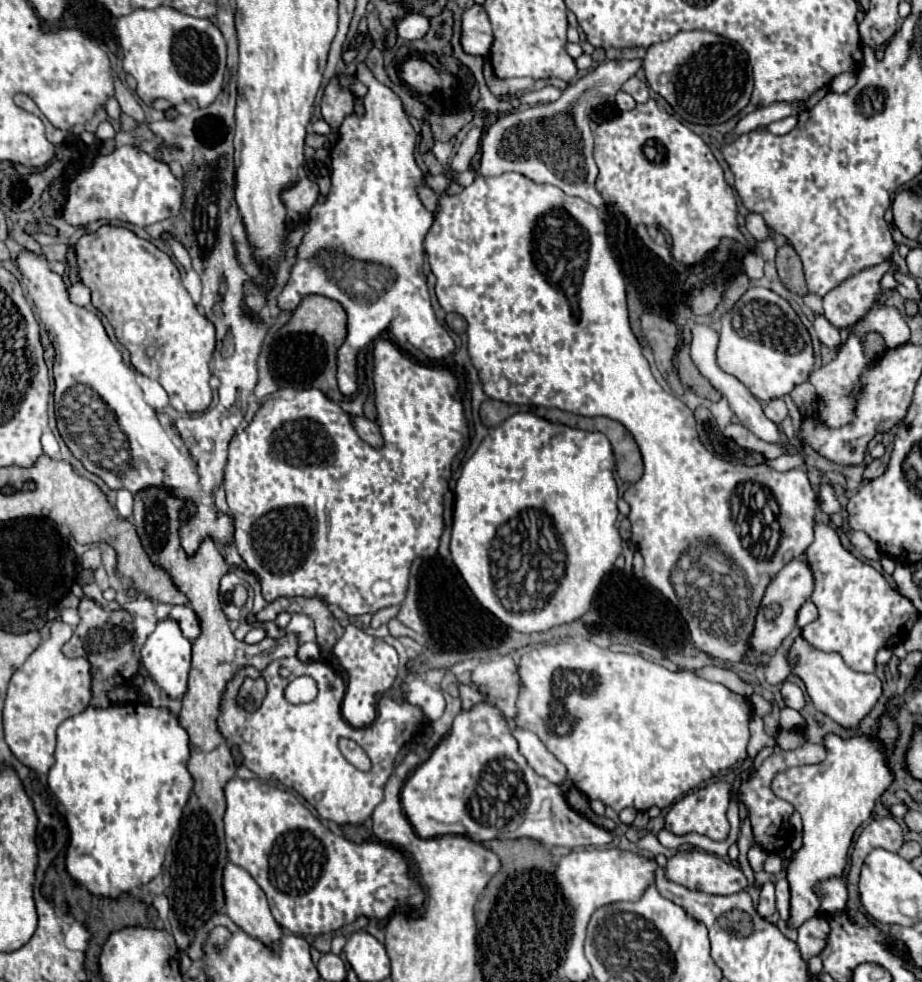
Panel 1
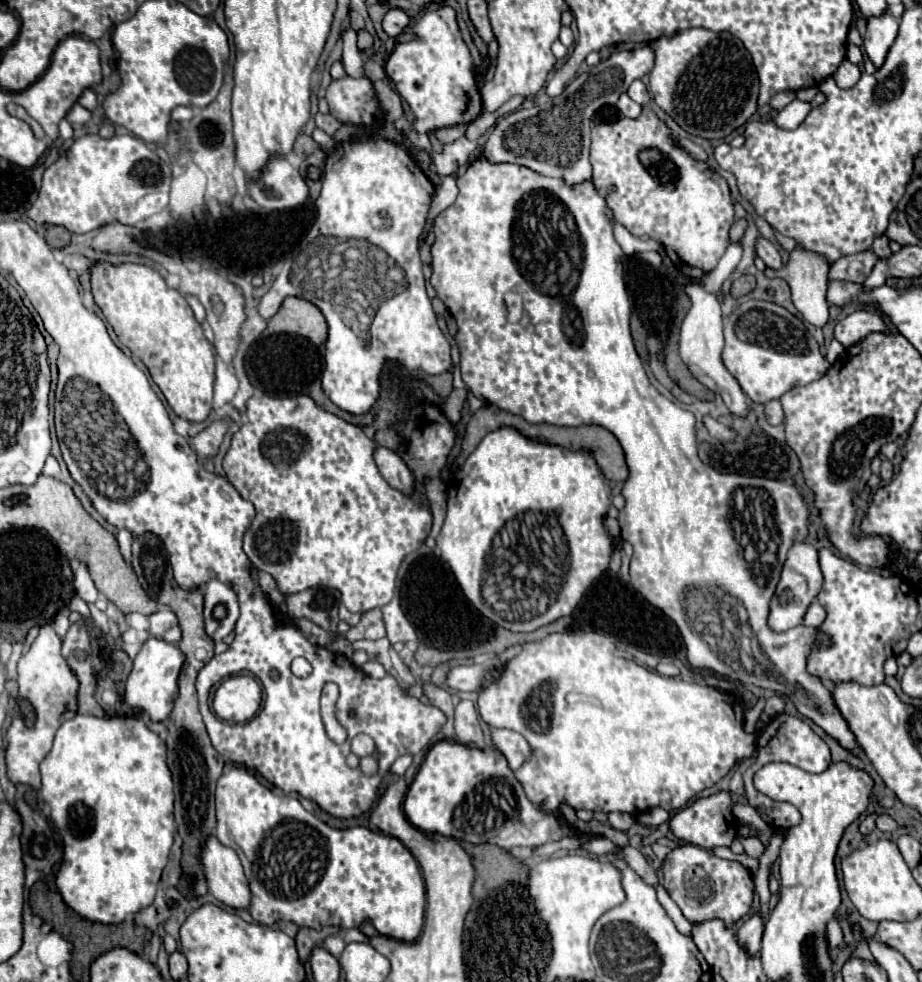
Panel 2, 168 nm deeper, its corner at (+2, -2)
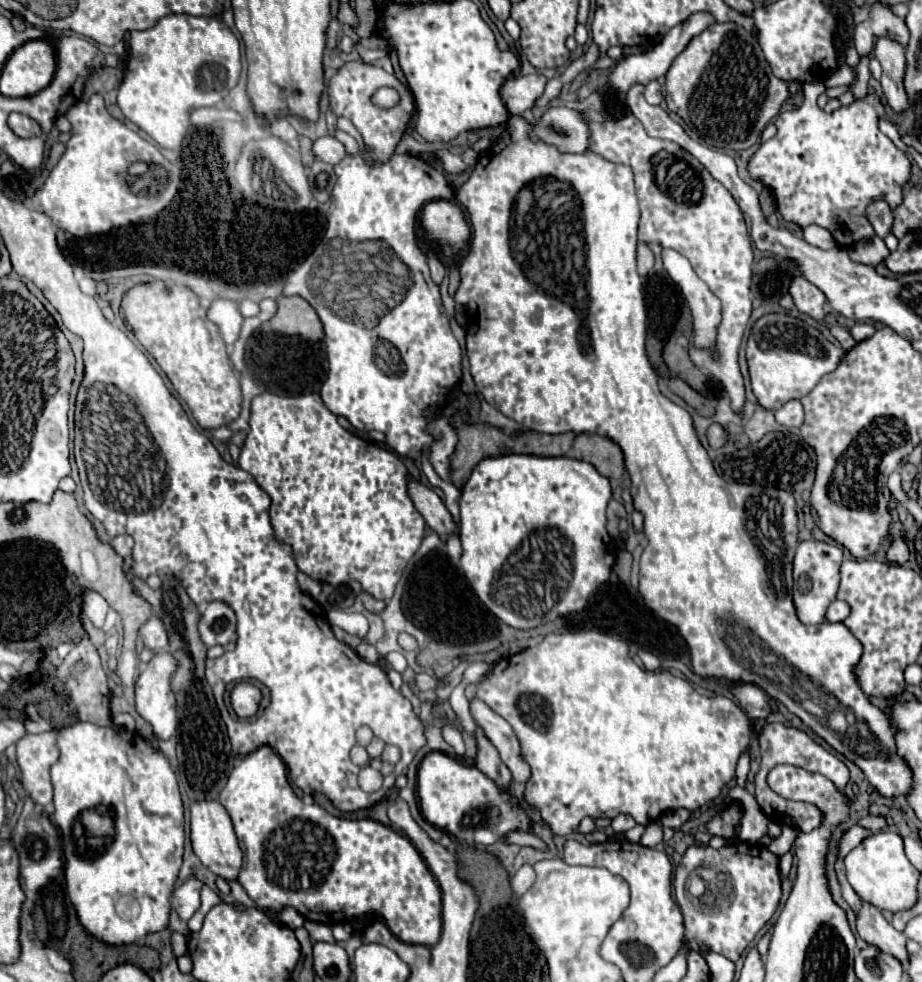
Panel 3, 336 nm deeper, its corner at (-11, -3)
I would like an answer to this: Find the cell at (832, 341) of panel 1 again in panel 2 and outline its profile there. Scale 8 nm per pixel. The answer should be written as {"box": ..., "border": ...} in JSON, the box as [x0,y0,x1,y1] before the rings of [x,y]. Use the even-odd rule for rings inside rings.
{"box":[774,247,828,327],"border":[[[798,247],[790,255],[788,265],[774,275],[788,281],[794,307],[808,323],[814,327],[824,327],[828,323],[828,263],[820,259],[820,255],[812,255]]]}

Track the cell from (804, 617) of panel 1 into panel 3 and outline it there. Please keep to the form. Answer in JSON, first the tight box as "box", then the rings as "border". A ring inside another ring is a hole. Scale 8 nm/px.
{"box":[827,600,851,622],"border":[[[835,600],[835,602],[829,606],[829,610],[827,610],[827,620],[829,620],[829,622],[843,622],[843,620],[849,616],[849,612],[851,612],[851,608],[849,608],[847,602]]]}

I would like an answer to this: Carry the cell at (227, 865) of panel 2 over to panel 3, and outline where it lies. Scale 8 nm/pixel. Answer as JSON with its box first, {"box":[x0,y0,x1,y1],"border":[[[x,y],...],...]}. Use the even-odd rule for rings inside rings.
{"box":[191,800,241,880],"border":[[[195,800],[191,802],[191,846],[197,858],[217,876],[235,880],[241,868],[241,848],[237,844],[231,818],[217,800]]]}

